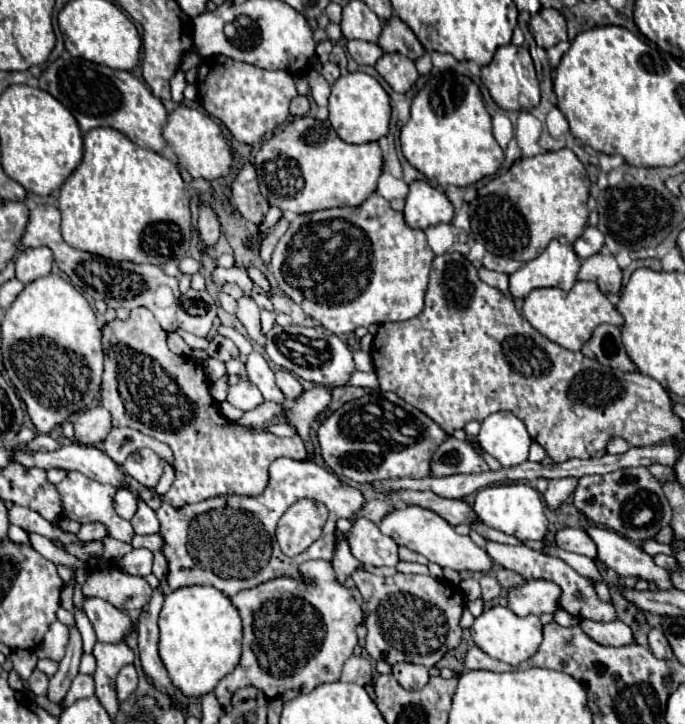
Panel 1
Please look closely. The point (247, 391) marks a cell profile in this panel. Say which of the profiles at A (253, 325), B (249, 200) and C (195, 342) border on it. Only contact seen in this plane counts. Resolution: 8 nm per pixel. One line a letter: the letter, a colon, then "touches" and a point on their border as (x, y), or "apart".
A: apart
B: apart
C: apart

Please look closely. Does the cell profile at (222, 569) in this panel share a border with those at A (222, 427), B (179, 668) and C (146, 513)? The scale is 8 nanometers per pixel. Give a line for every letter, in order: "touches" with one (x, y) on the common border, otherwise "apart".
A: touches (238, 494)
B: touches (201, 585)
C: touches (159, 521)

